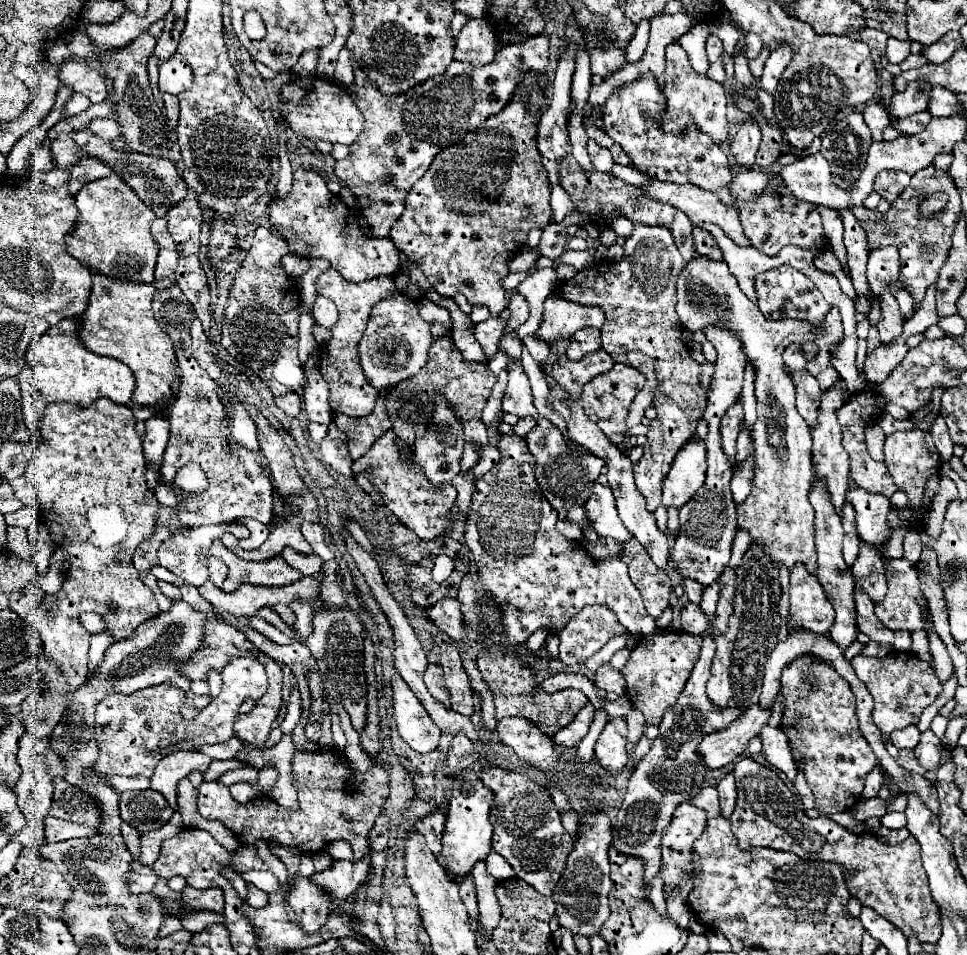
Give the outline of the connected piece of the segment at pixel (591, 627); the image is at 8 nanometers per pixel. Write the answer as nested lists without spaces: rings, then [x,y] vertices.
[[[588,605],[578,612],[578,616],[572,616],[568,626],[558,634],[560,660],[568,666],[580,664],[596,654],[614,636],[624,632],[626,629],[610,608]]]

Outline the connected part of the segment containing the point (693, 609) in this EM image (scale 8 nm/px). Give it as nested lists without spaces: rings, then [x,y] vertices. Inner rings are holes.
[[[686,602],[682,606],[680,622],[682,622],[682,630],[684,632],[690,632],[690,634],[702,634],[702,632],[706,632],[706,616],[702,616],[700,606],[696,606],[692,602]]]

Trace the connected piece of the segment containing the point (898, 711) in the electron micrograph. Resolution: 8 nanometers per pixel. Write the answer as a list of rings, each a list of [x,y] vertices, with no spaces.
[[[890,652],[886,658],[854,656],[850,664],[874,698],[872,720],[882,734],[892,734],[894,730],[916,724],[922,710],[932,704],[942,692],[942,684],[938,684],[938,678],[934,676],[930,664],[920,660],[912,652]]]

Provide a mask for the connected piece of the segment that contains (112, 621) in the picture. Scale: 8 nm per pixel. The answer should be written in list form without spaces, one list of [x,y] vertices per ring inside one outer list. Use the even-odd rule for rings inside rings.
[[[100,398],[88,408],[54,402],[48,404],[40,428],[46,444],[40,444],[36,450],[30,466],[26,468],[26,480],[38,492],[44,524],[50,528],[52,540],[56,546],[68,550],[68,570],[64,572],[62,590],[54,596],[46,596],[44,604],[36,608],[36,620],[32,624],[42,634],[46,656],[58,664],[60,676],[68,682],[70,692],[74,692],[88,678],[90,634],[78,622],[80,612],[94,612],[102,616],[116,642],[132,636],[144,620],[150,620],[160,612],[152,590],[142,584],[136,568],[132,566],[132,554],[138,544],[154,534],[158,500],[146,488],[142,440],[136,436],[136,418],[128,406],[114,404],[106,398]],[[108,600],[118,606],[116,612],[108,610]]]

